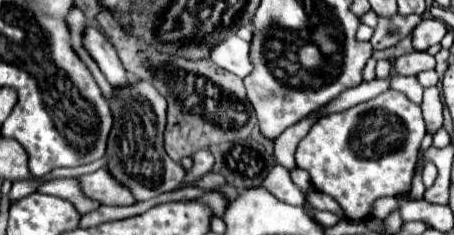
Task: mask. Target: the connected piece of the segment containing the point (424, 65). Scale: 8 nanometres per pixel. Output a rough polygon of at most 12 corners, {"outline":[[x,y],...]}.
{"outline":[[412,51],[396,59],[400,75],[434,69],[434,57]]}

